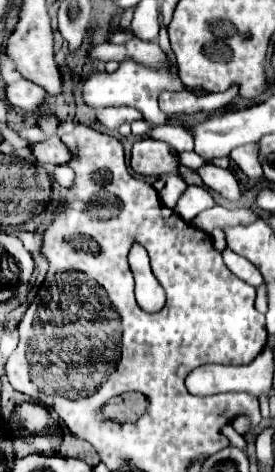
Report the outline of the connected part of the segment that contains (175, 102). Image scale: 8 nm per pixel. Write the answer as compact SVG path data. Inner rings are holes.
M231 86L222 93L209 93L207 96L195 96L187 90L181 94L161 92L159 94L159 108L165 114L193 114L193 112L211 112L221 108L223 104L231 103L238 95L238 86Z

